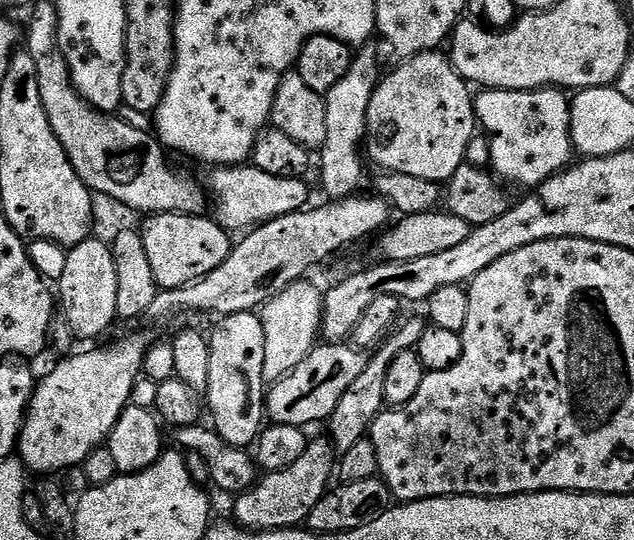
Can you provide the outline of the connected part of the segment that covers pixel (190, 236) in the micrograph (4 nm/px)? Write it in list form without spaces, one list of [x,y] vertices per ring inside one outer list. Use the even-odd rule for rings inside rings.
[[[161,212],[158,216],[148,216],[145,221],[139,233],[146,244],[146,255],[150,258],[154,278],[162,290],[196,283],[210,274],[210,270],[218,270],[218,266],[222,266],[232,252],[233,237],[211,215],[187,216]]]

